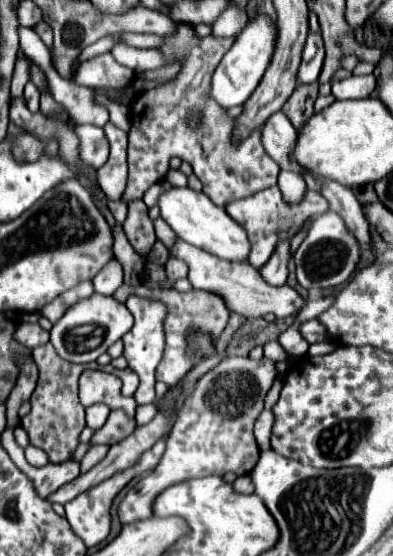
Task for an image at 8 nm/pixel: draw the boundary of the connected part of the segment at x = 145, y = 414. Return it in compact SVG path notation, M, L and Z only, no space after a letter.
M150 403L150 405L140 405L138 409L136 409L136 421L138 421L138 425L146 425L148 421L152 421L152 417L158 413L158 407L154 405L154 403Z

